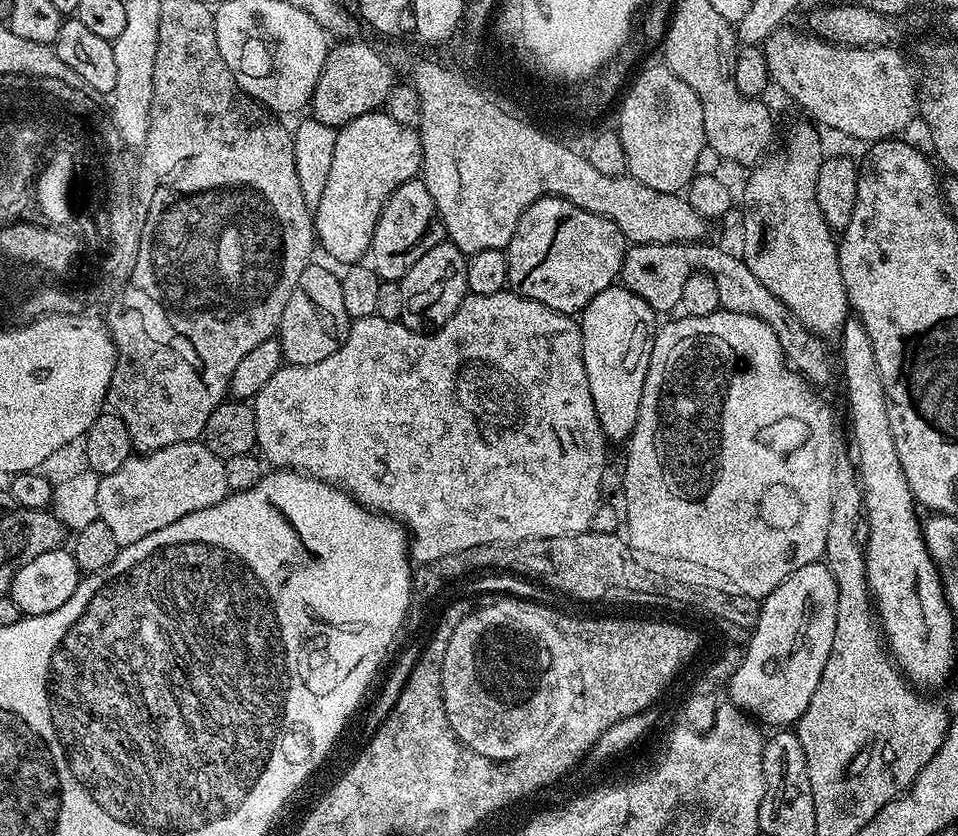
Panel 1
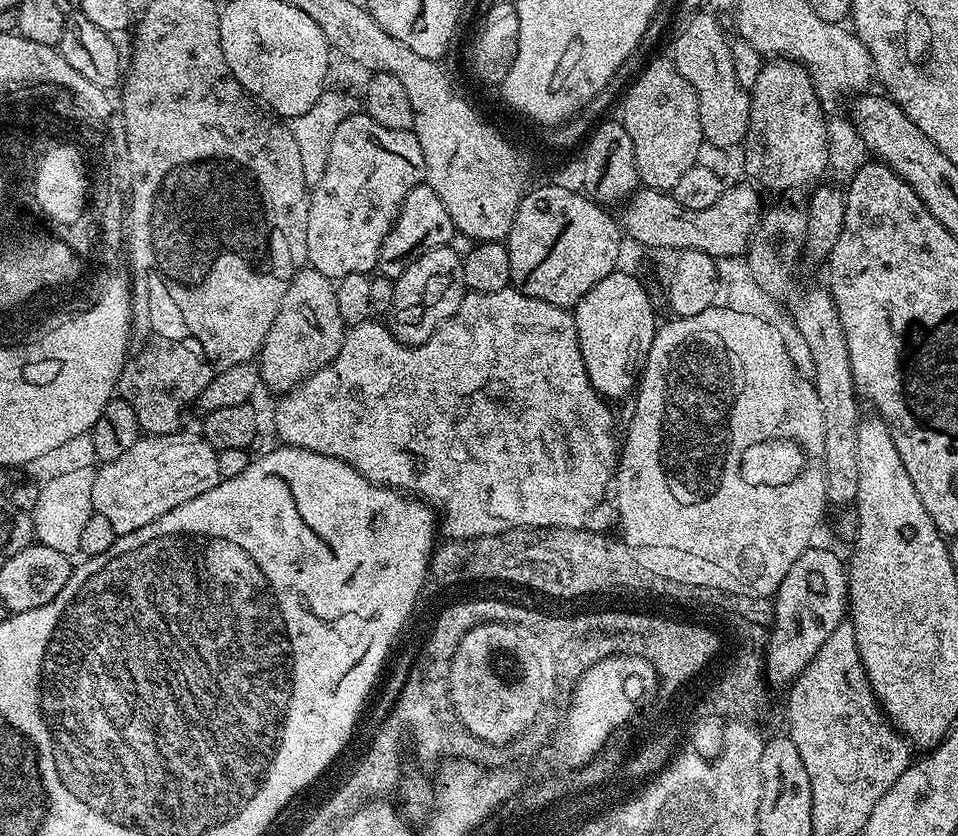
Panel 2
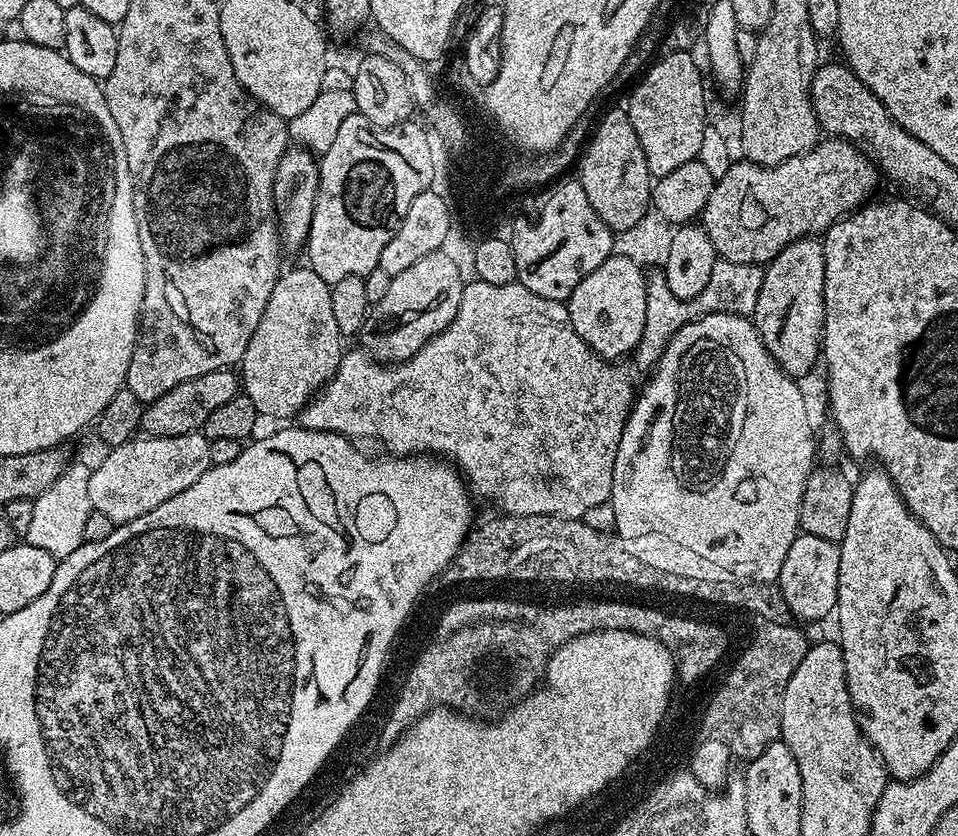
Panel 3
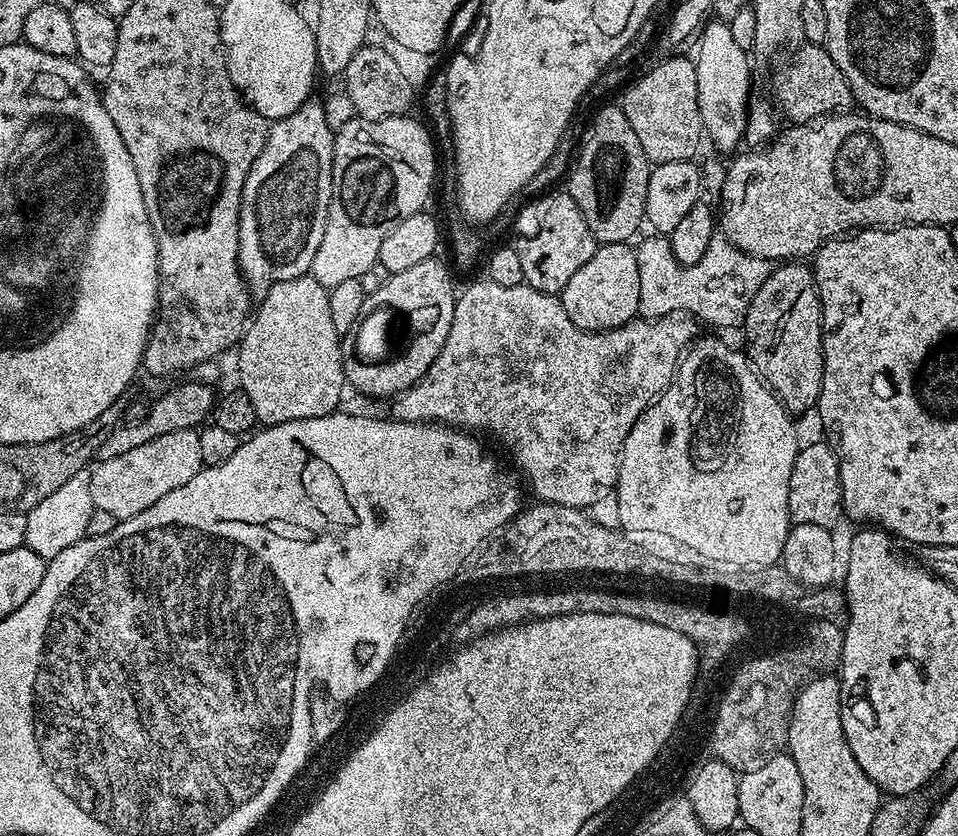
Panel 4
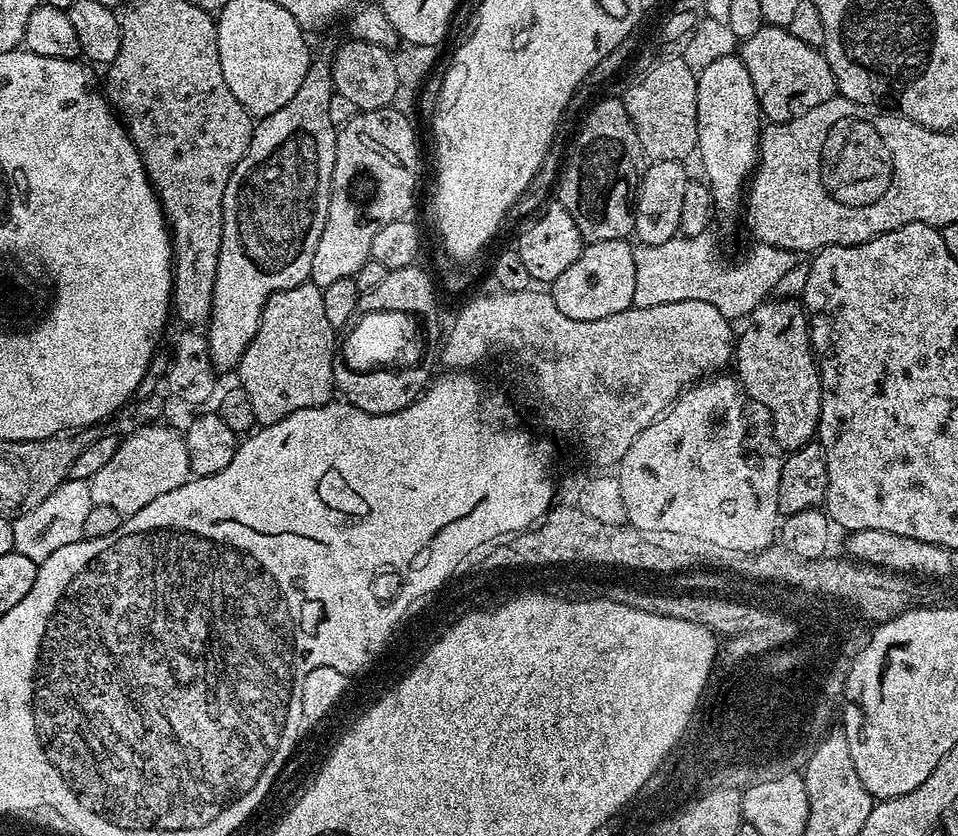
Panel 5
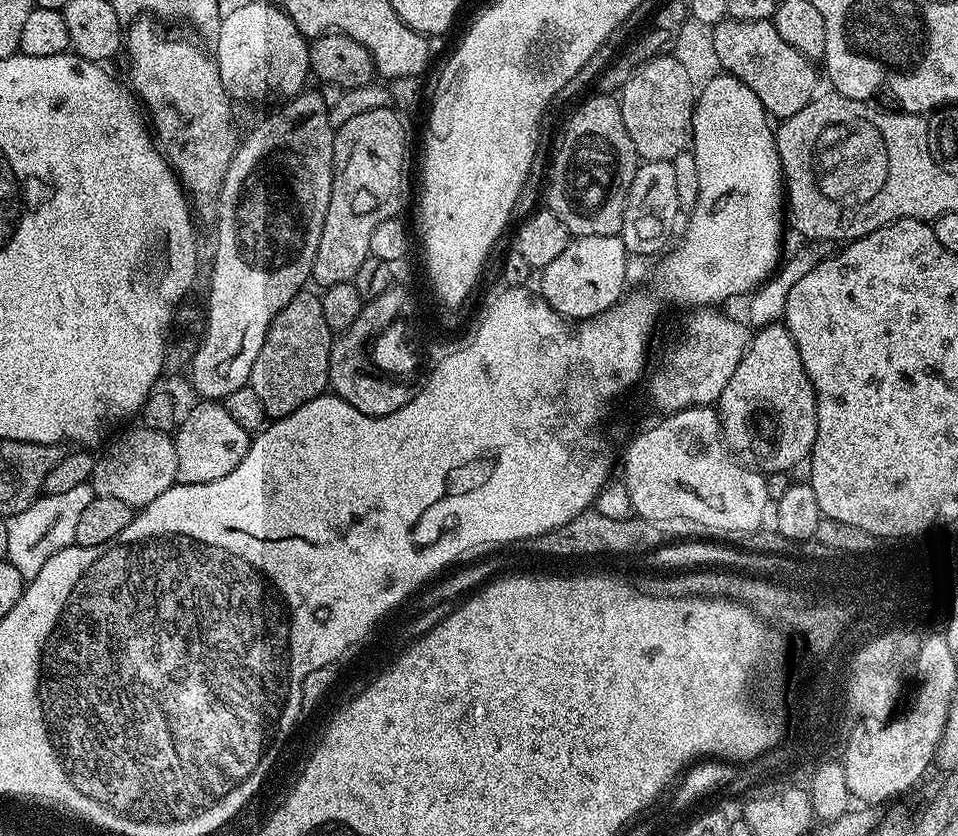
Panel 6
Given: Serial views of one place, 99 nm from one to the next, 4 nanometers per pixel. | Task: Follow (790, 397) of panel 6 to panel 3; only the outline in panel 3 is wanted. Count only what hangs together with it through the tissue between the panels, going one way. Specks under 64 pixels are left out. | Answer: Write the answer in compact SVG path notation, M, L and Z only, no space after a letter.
M803 236L790 242L763 269L761 289L751 319L766 350L786 375L801 378L822 356L824 339L824 246L819 239Z

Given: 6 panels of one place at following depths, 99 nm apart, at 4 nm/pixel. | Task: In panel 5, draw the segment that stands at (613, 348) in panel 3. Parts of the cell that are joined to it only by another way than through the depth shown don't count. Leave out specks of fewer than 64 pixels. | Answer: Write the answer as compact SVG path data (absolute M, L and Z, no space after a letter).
M611 240L610 242L585 243L583 250L558 274L558 278L550 285L550 294L554 298L554 306L566 314L566 318L575 320L593 320L594 318L610 318L610 314L618 314L622 310L633 307L634 298L634 254L633 245L628 240Z

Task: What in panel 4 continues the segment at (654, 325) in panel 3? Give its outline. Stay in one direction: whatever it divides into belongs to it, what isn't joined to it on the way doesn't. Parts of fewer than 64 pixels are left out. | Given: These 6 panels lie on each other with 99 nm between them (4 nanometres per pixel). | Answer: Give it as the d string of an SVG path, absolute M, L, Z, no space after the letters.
M722 232L713 235L704 256L692 265L679 263L669 239L656 234L637 246L635 253L638 258L639 315L643 319L686 313L720 328L739 327L743 323L755 294L774 267L773 261L747 255Z

